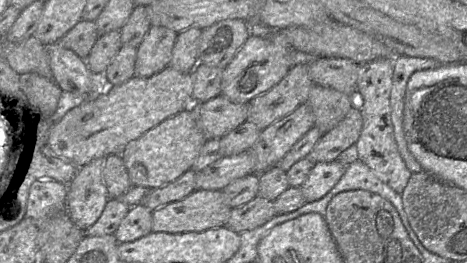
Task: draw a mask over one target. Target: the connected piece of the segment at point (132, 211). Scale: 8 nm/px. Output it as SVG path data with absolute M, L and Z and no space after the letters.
M139 203L130 207L114 236L118 243L134 241L152 232L152 210Z

